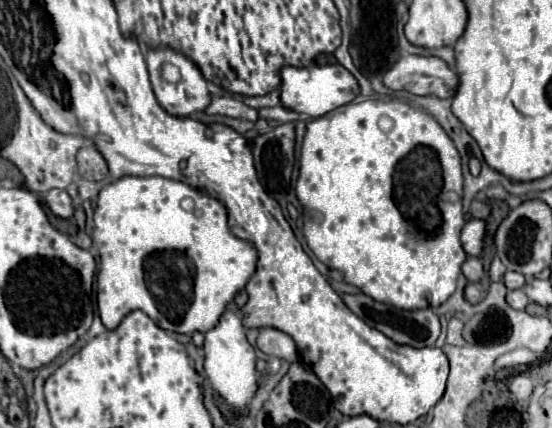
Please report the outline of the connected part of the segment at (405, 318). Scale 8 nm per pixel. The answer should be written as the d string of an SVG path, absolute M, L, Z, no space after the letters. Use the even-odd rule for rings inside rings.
M342 294L342 300L368 326L380 330L382 334L386 334L390 340L394 340L398 344L410 344L414 348L434 346L434 342L440 334L440 322L432 308L422 308L422 310L412 312L412 310L400 310L400 308L394 308L394 306L382 304L382 302L378 302L378 308L376 308L376 300L372 300L370 296L364 296L364 294Z

